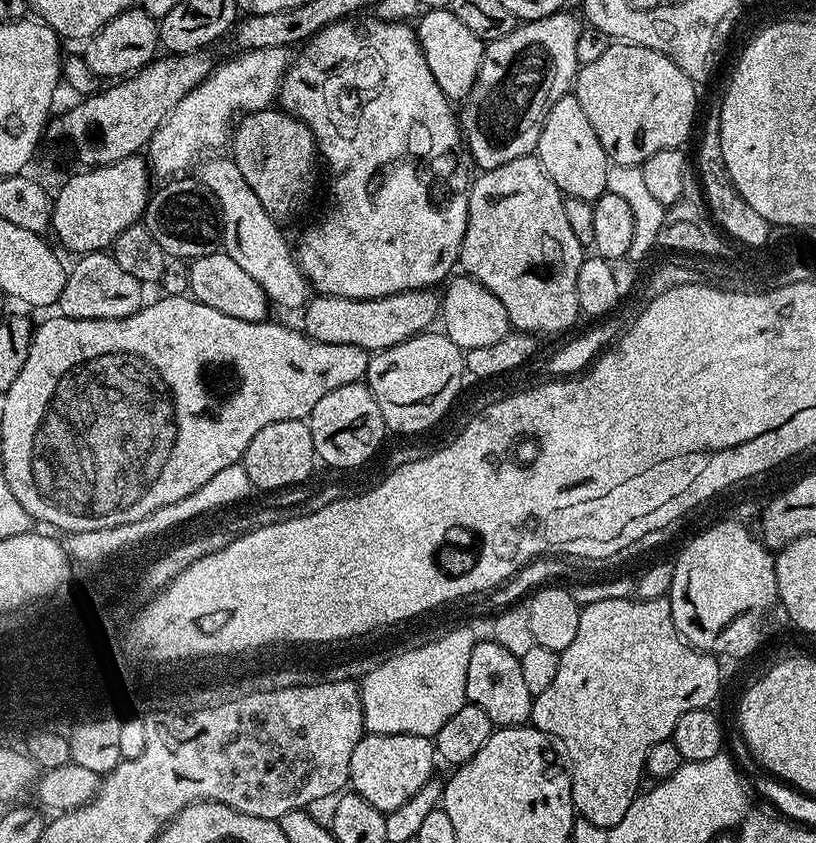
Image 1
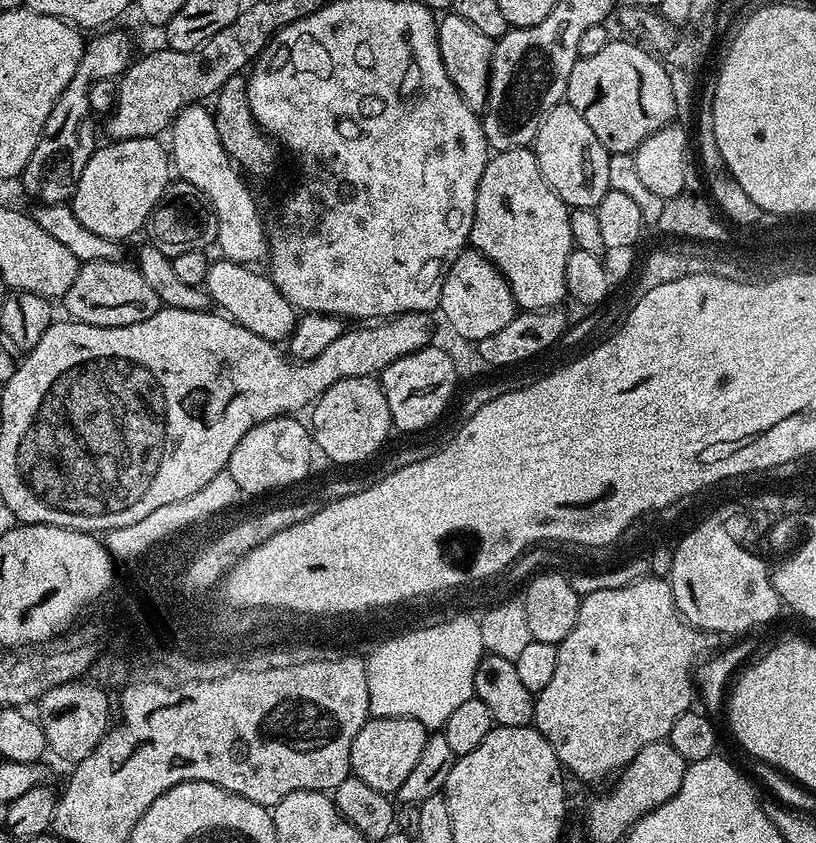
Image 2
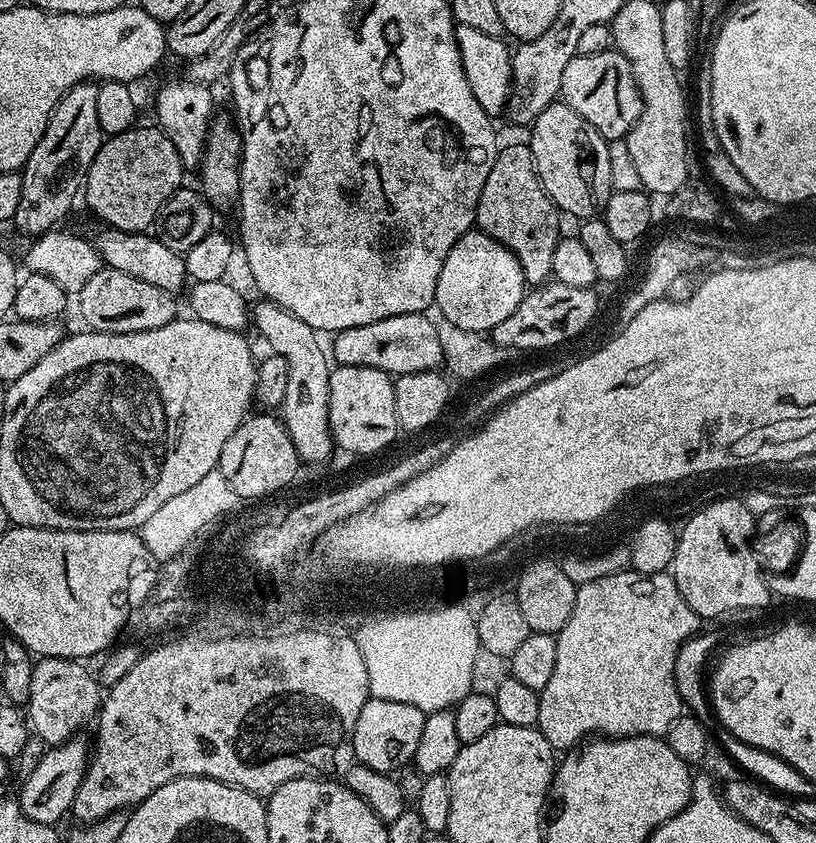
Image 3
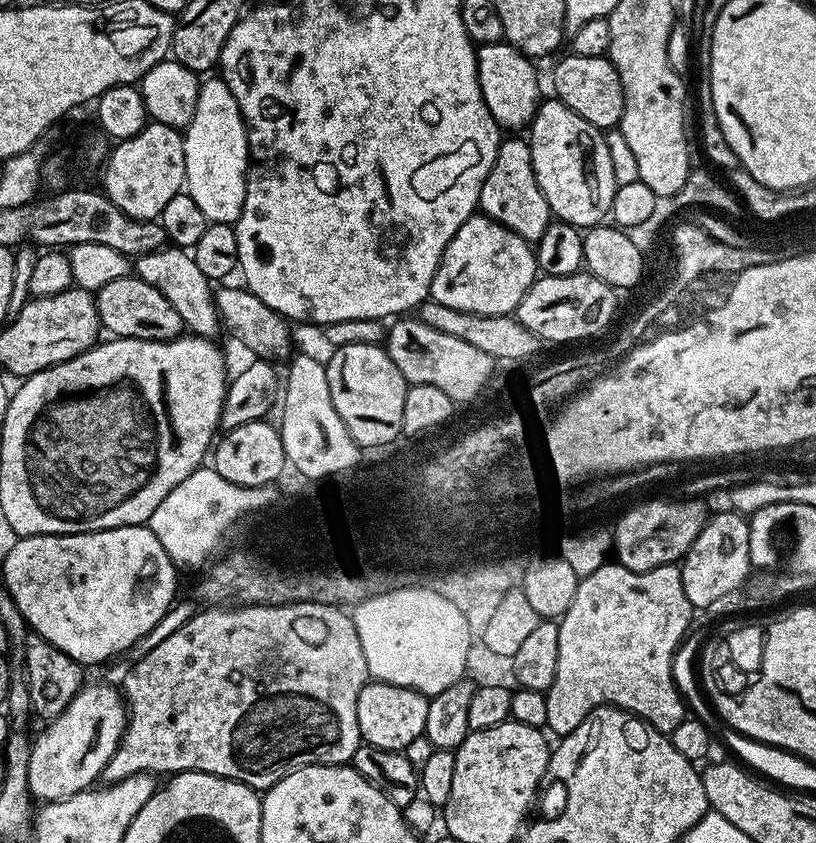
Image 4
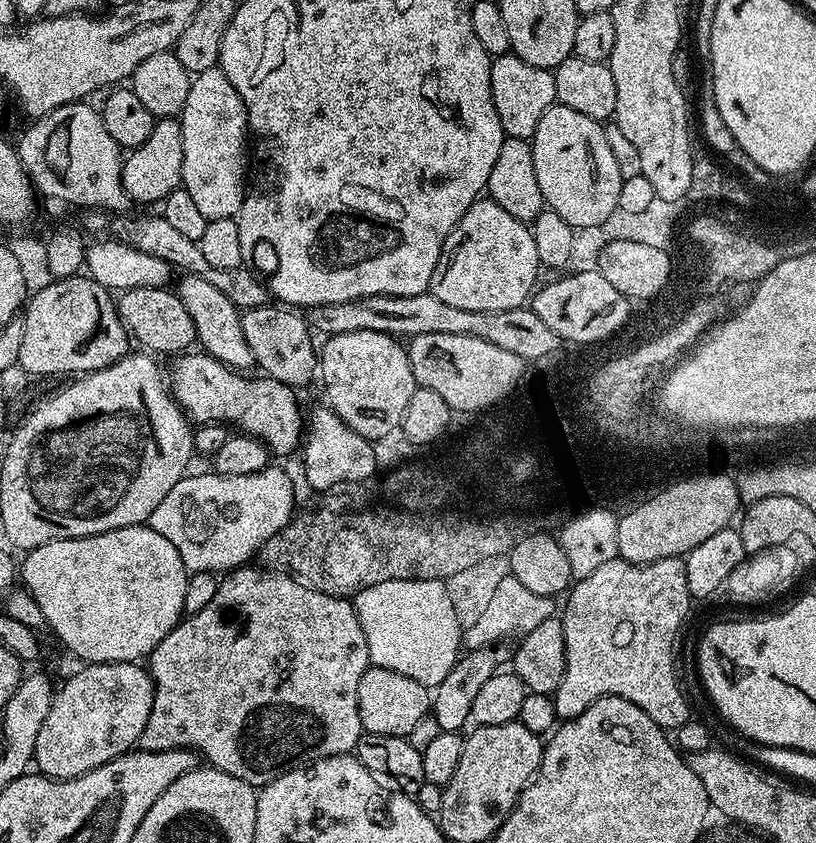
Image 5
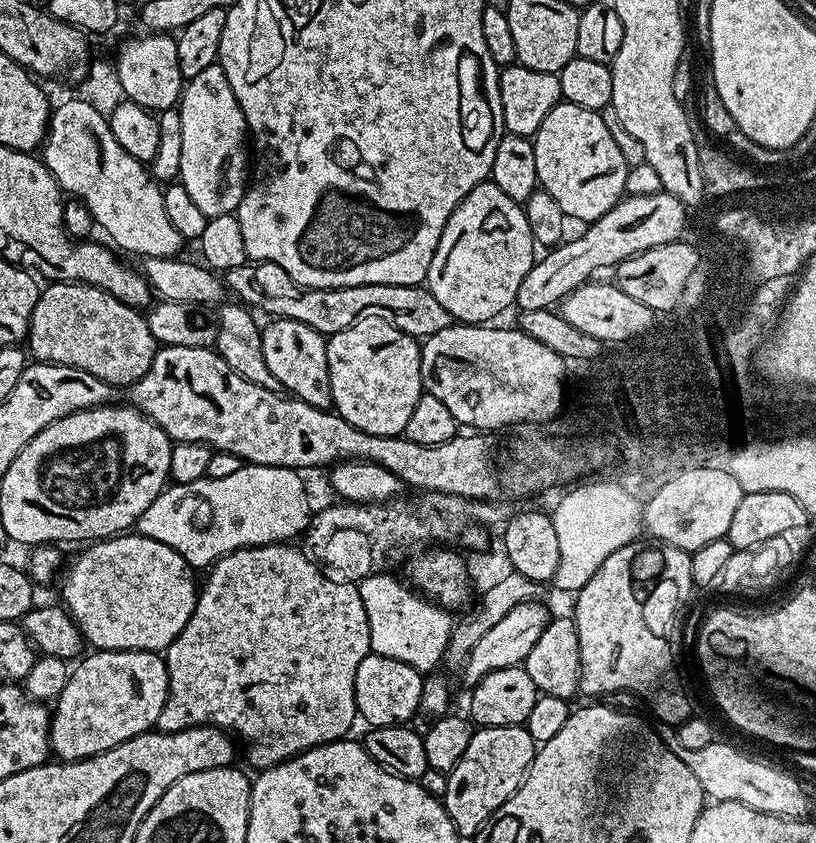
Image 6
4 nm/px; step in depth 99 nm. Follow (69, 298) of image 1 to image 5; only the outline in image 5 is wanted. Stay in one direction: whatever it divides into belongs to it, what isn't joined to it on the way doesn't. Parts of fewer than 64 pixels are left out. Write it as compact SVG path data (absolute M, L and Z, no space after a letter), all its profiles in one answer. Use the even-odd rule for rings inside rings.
M135 288L119 293L116 312L129 337L135 343L137 340L144 347L141 349L149 353L161 352L162 355L171 357L173 354L187 353L197 343L194 322L191 321L190 314L182 306L175 291L168 288Z

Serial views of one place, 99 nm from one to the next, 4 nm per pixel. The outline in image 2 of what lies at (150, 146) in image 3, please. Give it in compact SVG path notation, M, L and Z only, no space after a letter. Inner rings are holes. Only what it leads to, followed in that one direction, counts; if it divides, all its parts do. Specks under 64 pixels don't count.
M157 137L130 138L104 142L96 148L86 163L77 188L73 192L70 207L74 218L93 234L102 234L124 242L127 236L143 229L148 223L148 215L162 198L162 194L174 176L170 163L170 152L160 145Z

